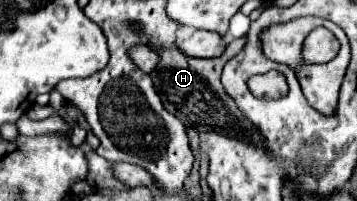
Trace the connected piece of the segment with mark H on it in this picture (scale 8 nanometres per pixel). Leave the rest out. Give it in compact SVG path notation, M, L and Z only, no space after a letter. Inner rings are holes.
M246 37L230 41L228 49L220 57L212 57L212 59L186 57L176 47L158 51L162 61L152 73L152 81L154 81L154 89L162 97L162 103L168 105L168 111L174 113L188 129L196 129L200 133L216 131L216 133L224 133L240 141L262 145L264 143L262 133L252 125L252 121L248 121L248 117L244 117L244 113L240 113L240 109L236 107L232 97L228 97L228 93L224 91L220 83L222 67L232 55L240 53L240 49L244 47L244 41Z

